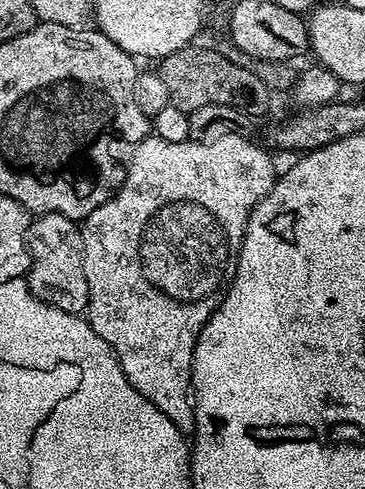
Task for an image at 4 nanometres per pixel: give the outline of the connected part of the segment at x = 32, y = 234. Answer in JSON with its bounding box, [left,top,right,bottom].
[29,214,89,313]

